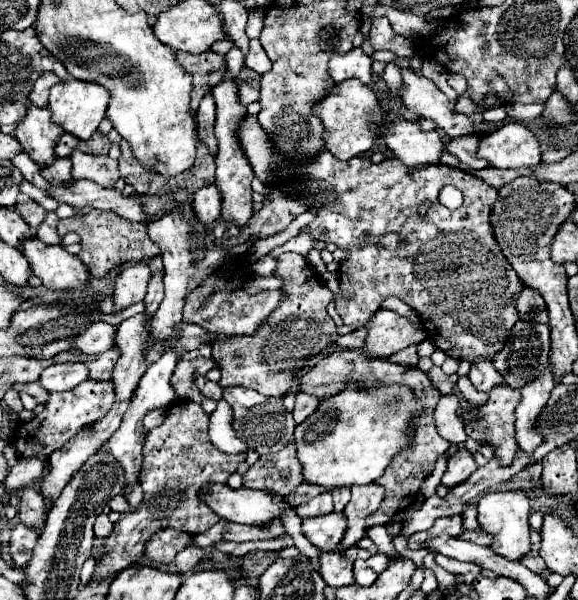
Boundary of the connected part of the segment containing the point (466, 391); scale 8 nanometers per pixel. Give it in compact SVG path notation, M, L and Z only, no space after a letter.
M468 376L459 377L459 381L457 381L457 389L459 389L459 393L465 397L465 401L471 403L471 405L483 405L483 403L489 399L487 393L477 391L477 389L471 385Z

